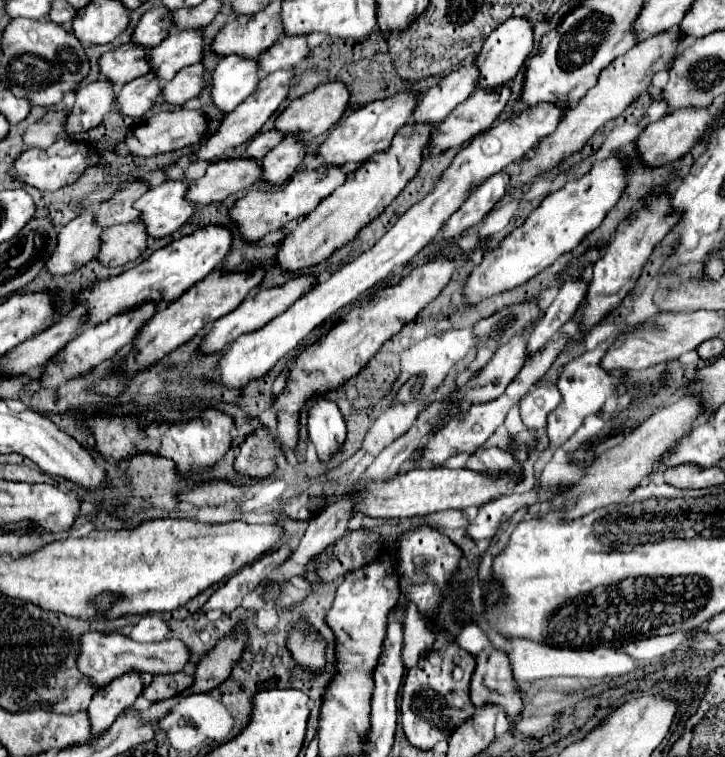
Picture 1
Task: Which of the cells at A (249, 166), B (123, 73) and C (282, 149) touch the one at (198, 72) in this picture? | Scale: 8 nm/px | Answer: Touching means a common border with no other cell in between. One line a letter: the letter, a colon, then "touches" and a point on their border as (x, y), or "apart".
A: apart
B: apart
C: apart

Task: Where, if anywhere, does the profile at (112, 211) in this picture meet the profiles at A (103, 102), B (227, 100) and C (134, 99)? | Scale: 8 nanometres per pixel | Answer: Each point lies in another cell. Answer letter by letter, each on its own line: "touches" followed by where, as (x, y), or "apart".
A: apart
B: apart
C: apart

